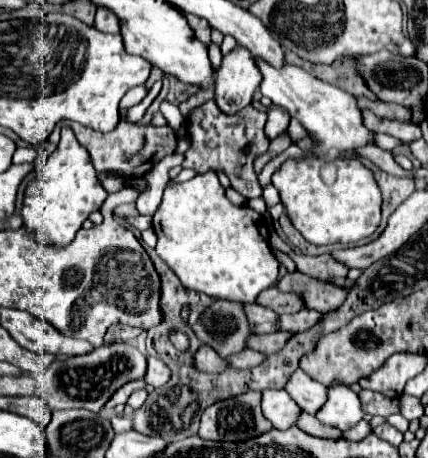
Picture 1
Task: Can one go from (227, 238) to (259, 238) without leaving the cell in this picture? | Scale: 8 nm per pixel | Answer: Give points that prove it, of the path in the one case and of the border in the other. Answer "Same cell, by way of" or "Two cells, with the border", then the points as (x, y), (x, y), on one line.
Same cell, by way of (239, 245)

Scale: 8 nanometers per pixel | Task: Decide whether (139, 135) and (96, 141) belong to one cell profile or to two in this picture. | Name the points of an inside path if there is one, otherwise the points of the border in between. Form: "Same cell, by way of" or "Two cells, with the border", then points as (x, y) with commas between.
Same cell, by way of (117, 134)

